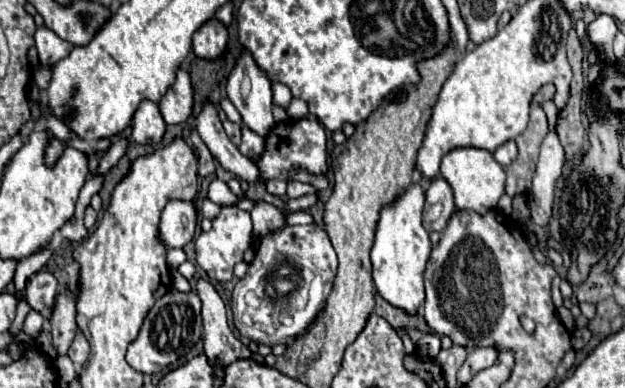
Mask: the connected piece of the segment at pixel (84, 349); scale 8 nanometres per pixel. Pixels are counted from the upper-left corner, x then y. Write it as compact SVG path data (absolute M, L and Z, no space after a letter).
M78 330L76 333L76 339L73 340L70 349L68 349L68 357L74 361L76 367L82 367L84 361L88 359L88 355L90 355L90 345L88 345L84 333Z

